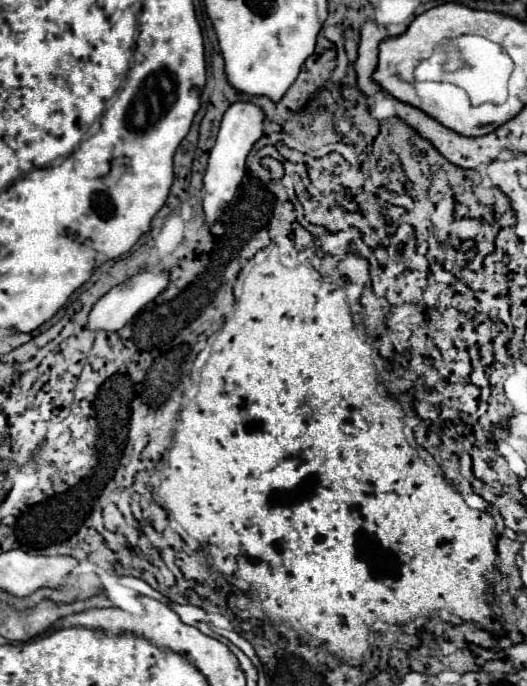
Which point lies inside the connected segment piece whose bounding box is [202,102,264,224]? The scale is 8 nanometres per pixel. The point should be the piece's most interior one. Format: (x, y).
(242, 126)

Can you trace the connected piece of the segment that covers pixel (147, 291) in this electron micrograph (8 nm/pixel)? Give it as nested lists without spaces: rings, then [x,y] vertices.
[[[150,270],[150,272],[140,272],[136,276],[132,276],[130,280],[126,280],[124,284],[112,288],[106,296],[102,296],[90,316],[88,316],[88,330],[92,332],[98,332],[98,330],[106,330],[106,332],[116,332],[116,330],[122,330],[152,298],[156,298],[156,294],[160,294],[160,290],[164,290],[164,286],[168,284],[168,272],[156,272],[156,270]]]

